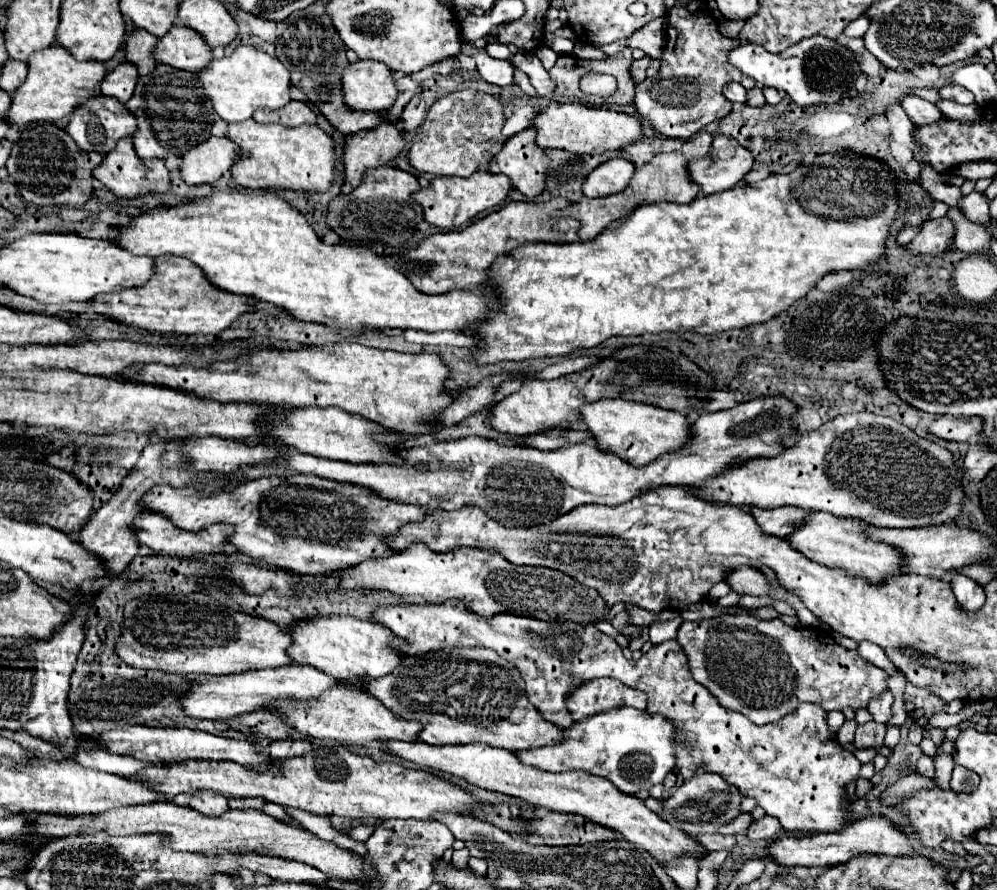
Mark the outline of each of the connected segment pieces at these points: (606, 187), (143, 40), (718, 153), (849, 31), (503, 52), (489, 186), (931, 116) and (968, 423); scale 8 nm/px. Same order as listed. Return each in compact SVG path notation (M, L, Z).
M611 158L601 166L597 166L597 170L589 174L589 178L585 178L581 192L587 198L603 198L603 196L617 194L625 190L625 186L629 186L633 172L635 172L635 166L629 160Z
M133 30L125 42L125 60L135 64L139 76L145 76L155 70L157 62L151 56L157 38L145 30Z
M715 136L709 154L691 162L689 178L703 194L715 194L737 186L751 168L753 156L749 150L733 138Z
M863 14L863 16L859 16L853 24L849 24L843 34L849 36L849 38L861 38L867 28L869 28L869 18Z
M492 43L487 44L485 47L487 53L492 58L497 59L507 59L510 55L509 49L506 45L498 44L498 43Z
M475 172L469 178L433 178L427 188L421 188L413 194L413 200L423 208L423 216L429 224L441 228L441 230L455 230L469 222L473 216L477 216L483 210L489 210L497 204L501 204L511 190L509 178L503 174L489 174L489 172Z
M905 96L905 98L901 100L901 106L903 106L903 110L905 110L907 116L909 116L909 120L911 120L915 126L933 124L933 122L937 122L937 120L943 116L941 110L939 110L935 104L927 102L927 100L921 100L919 96Z
M939 416L931 426L929 434L947 442L975 442L977 432L981 430L981 418L957 418L957 416Z

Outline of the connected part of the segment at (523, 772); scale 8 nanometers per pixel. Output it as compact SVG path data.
M387 742L387 752L391 756L403 758L407 762L415 762L433 772L449 774L455 778L463 778L469 784L475 784L485 790L501 792L507 796L521 798L533 806L551 810L551 812L567 812L579 814L619 832L625 840L635 844L637 848L649 852L657 860L671 860L679 854L693 854L697 860L703 858L703 846L691 840L685 832L673 828L655 812L651 812L639 798L627 796L619 792L609 780L587 774L587 772L545 772L531 766L525 766L517 760L517 756L503 748L493 748L485 744L447 744L447 746L431 746L423 742Z

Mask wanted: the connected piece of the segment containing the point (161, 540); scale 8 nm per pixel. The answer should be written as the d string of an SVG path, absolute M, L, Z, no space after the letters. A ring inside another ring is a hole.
M141 514L135 518L133 522L135 526L135 538L139 540L141 546L151 548L153 552L163 552L163 554L177 554L177 556L207 556L207 554L217 554L221 550L223 544L227 544L227 536L233 532L233 526L209 526L209 530L201 530L201 532L185 532L181 528L177 528L173 522L169 522L167 518L163 518L161 514Z

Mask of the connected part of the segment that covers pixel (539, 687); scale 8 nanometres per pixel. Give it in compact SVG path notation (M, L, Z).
M461 602L383 606L373 610L371 616L377 624L405 640L405 646L401 646L403 654L465 646L495 650L517 666L527 684L529 702L547 722L559 728L573 722L565 706L567 694L573 688L601 676L621 680L625 686L647 694L649 714L659 714L677 728L675 740L681 744L677 750L677 770L685 780L699 766L723 776L743 796L755 798L787 832L837 832L851 822L851 804L843 802L843 794L845 784L857 780L861 762L837 742L837 734L827 724L827 712L821 706L805 704L781 718L781 722L755 726L745 716L725 710L707 688L693 680L687 656L677 640L655 644L639 660L627 660L619 644L593 624L543 622L509 612L485 618L469 612Z

